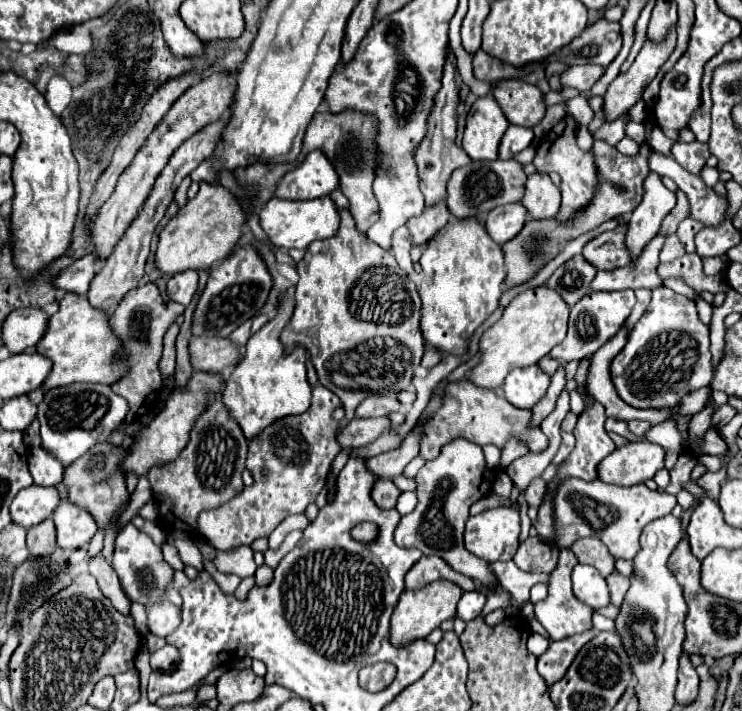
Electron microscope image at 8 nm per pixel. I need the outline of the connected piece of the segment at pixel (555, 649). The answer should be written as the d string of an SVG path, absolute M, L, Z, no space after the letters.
M592 629L568 637L568 639L560 639L560 641L552 641L548 651L544 655L538 657L538 673L544 677L546 685L552 687L556 681L560 681L560 677L564 677L566 669L570 667L570 663L574 661L576 653L594 637L596 633Z

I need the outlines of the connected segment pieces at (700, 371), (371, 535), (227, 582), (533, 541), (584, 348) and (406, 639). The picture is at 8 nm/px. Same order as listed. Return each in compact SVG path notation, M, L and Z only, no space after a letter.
M656 287L626 347L612 359L610 377L620 399L632 407L674 407L682 395L706 387L712 381L710 359L710 329L700 323L696 303L668 287Z
M364 521L364 523L358 523L352 531L350 531L352 539L360 541L360 543L374 543L376 537L378 537L378 525L376 523L370 523L370 521Z
M204 563L204 569L212 575L212 579L218 583L218 587L220 587L226 595L232 595L232 593L236 591L236 587L240 585L240 581L242 581L240 577L228 577L226 573L220 573L214 563Z
M528 537L528 541L518 547L514 563L522 571L550 573L558 563L558 547L554 543L544 543L544 539L540 537Z
M632 289L610 291L610 293L596 293L596 291L592 291L590 295L586 295L584 299L580 299L572 307L566 339L562 343L558 343L550 351L550 357L566 363L566 361L578 361L578 359L594 355L608 339L612 339L618 333L622 323L628 319L634 303L636 303L636 297L634 297Z
M446 579L440 581L432 581L422 589L414 589L414 591L404 591L400 595L400 601L392 613L392 621L390 621L390 639L396 645L404 645L410 643L412 639L420 639L426 637L430 631L434 631L436 627L440 627L442 621L450 619L456 615L456 603L462 597L462 589Z

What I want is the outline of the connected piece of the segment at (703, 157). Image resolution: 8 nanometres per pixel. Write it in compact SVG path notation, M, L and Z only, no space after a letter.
M680 141L680 143L674 143L672 155L680 167L684 167L686 171L690 171L694 175L700 175L702 167L706 165L706 161L710 157L710 151L708 151L708 143L700 143L700 141L682 143Z

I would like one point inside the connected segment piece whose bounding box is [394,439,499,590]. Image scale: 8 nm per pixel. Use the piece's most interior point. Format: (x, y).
(448, 485)

